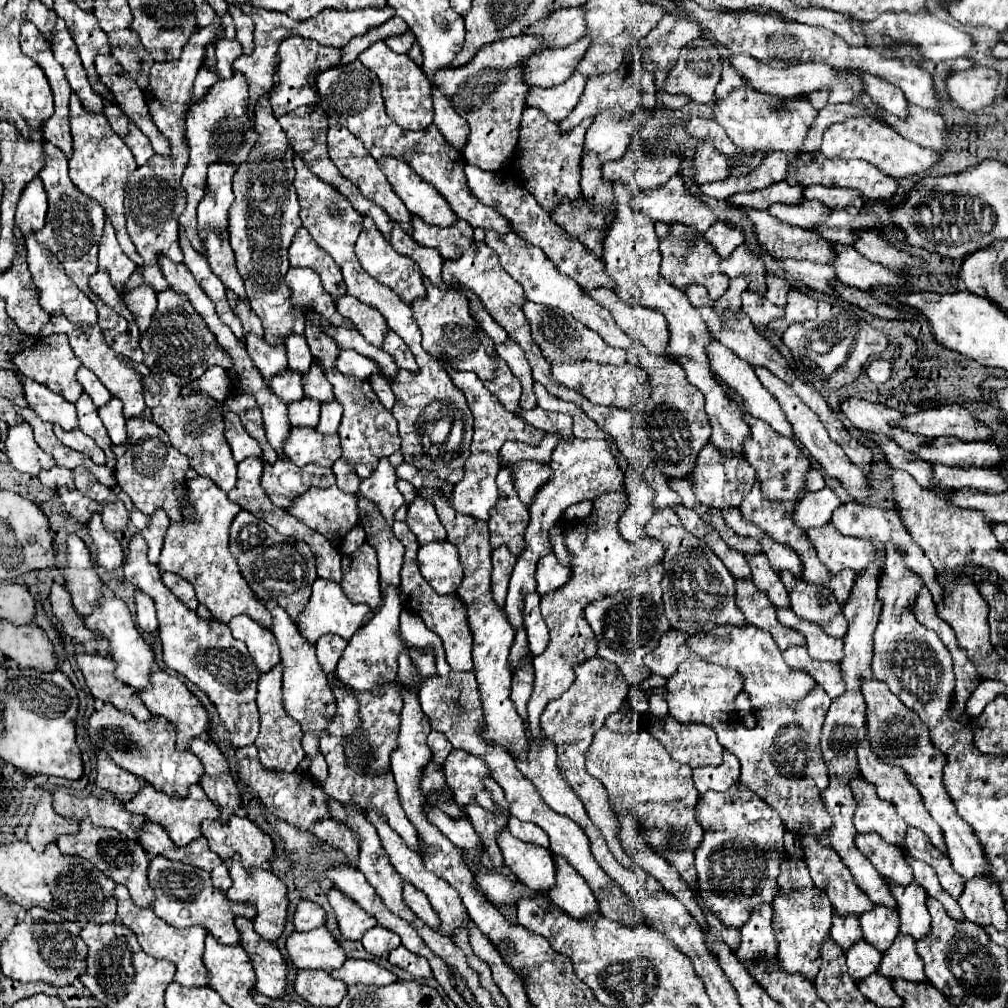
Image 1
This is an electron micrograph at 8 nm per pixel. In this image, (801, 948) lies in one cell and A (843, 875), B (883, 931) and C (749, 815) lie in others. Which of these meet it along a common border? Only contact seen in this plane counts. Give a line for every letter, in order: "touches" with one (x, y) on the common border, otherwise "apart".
A: touches (817, 886)
B: apart
C: touches (776, 878)

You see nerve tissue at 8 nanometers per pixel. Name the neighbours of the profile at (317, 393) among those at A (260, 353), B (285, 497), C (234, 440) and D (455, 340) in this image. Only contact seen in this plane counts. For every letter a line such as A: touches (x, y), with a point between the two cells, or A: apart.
A: apart
B: apart
C: apart
D: apart

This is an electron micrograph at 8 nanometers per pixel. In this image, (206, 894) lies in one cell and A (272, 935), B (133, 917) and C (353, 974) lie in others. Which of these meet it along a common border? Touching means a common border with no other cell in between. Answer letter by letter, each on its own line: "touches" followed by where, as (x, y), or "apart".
A: touches (243, 902)
B: touches (177, 926)
C: apart

